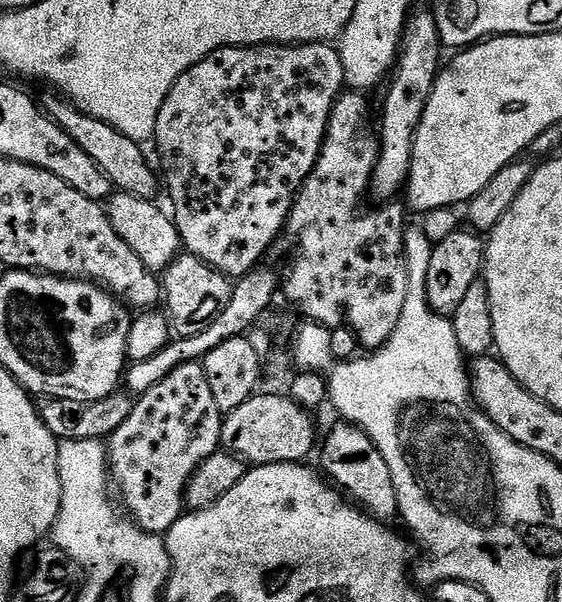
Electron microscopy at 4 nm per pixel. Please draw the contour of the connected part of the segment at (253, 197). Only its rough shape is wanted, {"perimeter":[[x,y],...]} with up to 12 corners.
{"perimeter":[[326,42],[222,46],[153,146],[182,249],[244,278],[344,93]]}

